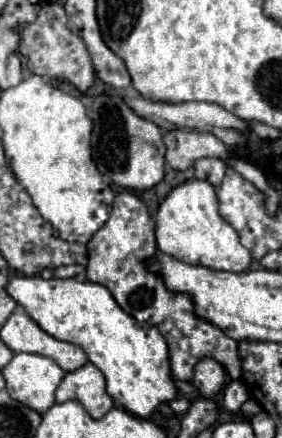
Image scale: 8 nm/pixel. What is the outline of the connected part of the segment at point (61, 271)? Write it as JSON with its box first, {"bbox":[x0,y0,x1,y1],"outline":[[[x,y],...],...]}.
{"bbox":[55,264,85,282],"outline":[[[71,264],[71,266],[59,266],[55,270],[57,278],[77,278],[79,282],[85,280],[85,268],[79,264]]]}

